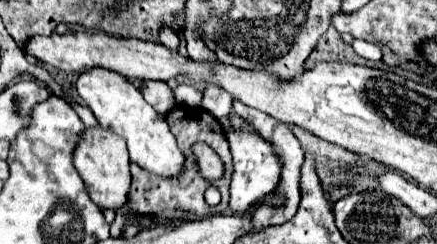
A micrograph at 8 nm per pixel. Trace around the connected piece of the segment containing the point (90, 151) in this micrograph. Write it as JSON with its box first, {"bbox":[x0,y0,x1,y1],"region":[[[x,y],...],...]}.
{"bbox":[73,127,131,211],"region":[[[93,127],[85,129],[83,139],[79,149],[73,153],[73,163],[79,171],[79,175],[85,181],[87,193],[97,203],[97,207],[119,211],[127,203],[127,193],[131,185],[131,175],[129,175],[129,155],[127,155],[127,145],[123,137],[113,135],[111,131],[105,131],[103,127]]]}

